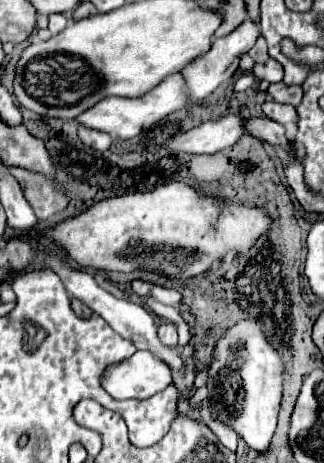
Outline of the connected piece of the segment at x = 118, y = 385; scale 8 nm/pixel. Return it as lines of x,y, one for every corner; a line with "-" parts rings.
137,350
131,358
107,366
101,386
117,400
149,398
171,384
165,362
147,350

